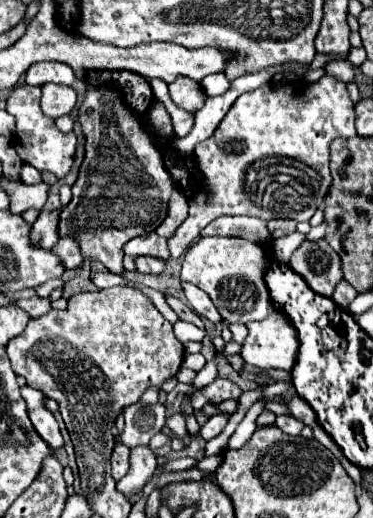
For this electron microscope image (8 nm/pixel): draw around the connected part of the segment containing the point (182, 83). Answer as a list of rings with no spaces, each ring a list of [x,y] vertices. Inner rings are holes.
[[[177,79],[169,85],[169,93],[171,93],[171,99],[177,107],[189,111],[189,113],[195,113],[197,109],[203,107],[205,103],[205,95],[201,91],[201,85],[195,83],[193,79]]]

